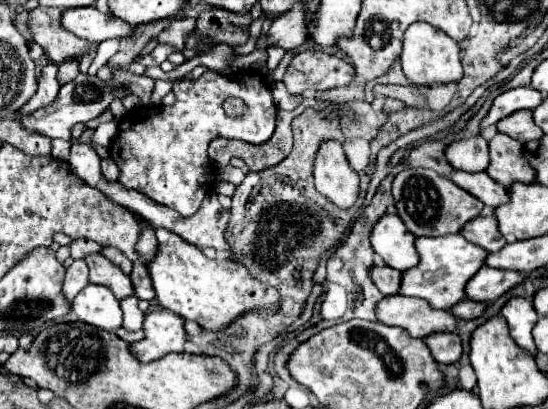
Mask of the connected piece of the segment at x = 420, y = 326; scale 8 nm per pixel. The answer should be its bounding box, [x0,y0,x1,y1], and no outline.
[378,295,458,337]

